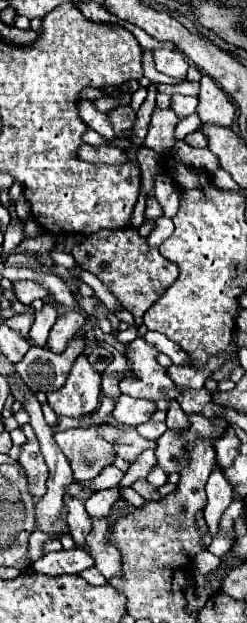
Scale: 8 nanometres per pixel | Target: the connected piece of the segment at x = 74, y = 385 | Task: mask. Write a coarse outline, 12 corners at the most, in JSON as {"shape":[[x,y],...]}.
{"shape":[[86,355],[66,383],[46,393],[58,417],[98,409],[100,379]]}

